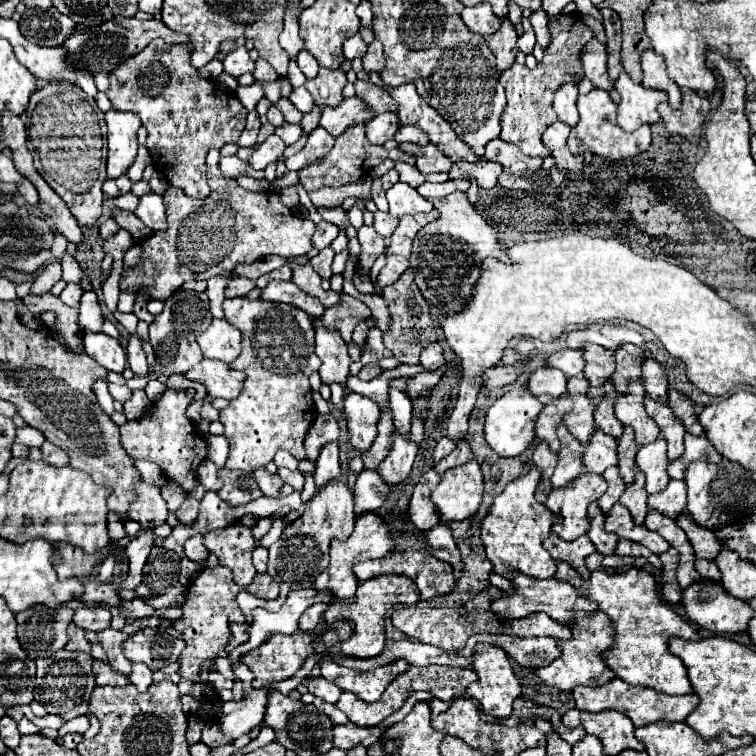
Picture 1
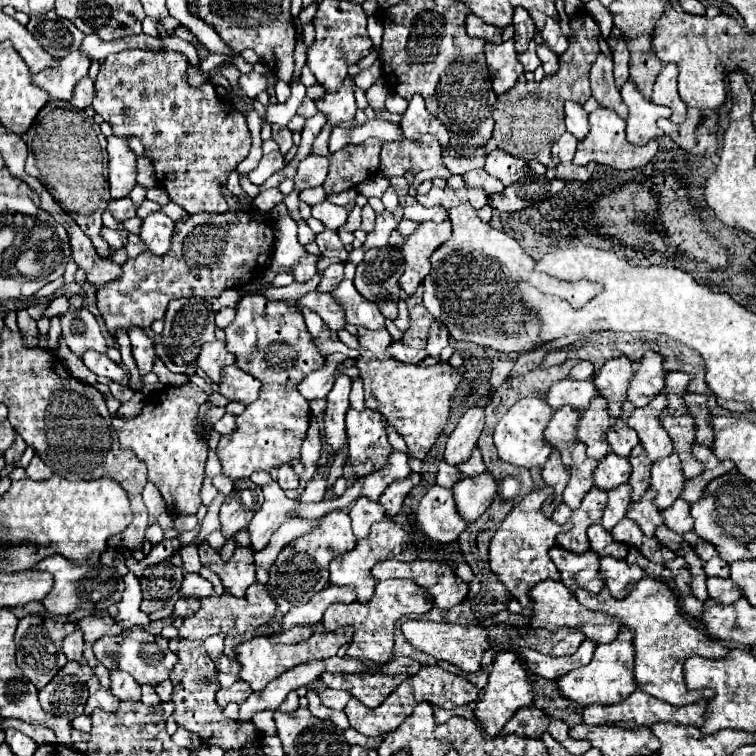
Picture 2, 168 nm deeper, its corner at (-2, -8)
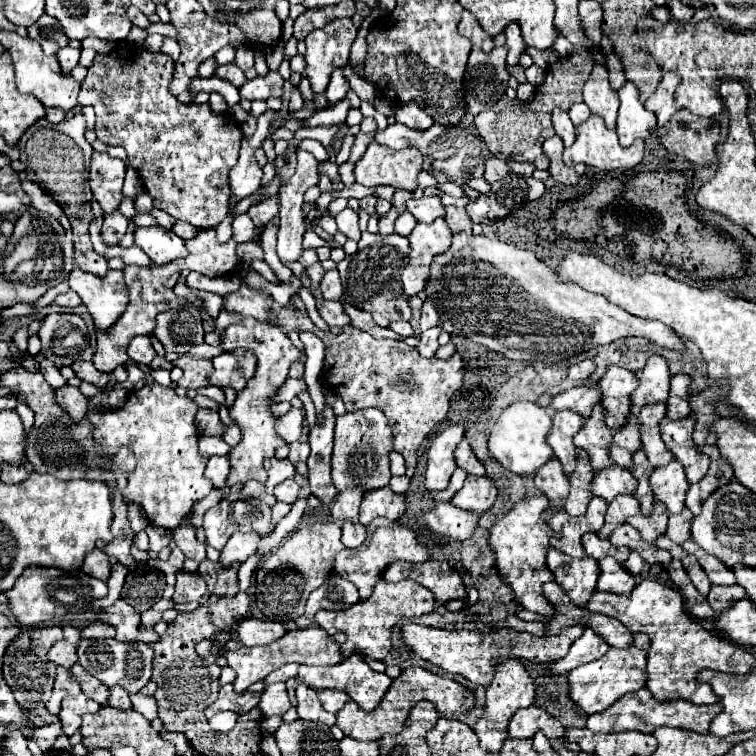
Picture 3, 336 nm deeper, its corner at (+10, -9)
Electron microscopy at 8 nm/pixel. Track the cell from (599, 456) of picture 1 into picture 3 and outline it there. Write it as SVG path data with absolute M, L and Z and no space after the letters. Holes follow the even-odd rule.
M614 464L612 468L604 468L596 474L592 482L592 494L612 502L620 494L634 494L636 486L638 480L632 476L632 472Z

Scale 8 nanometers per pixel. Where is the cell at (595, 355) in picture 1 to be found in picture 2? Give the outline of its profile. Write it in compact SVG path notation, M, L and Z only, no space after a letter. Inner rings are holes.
M614 357L594 375L594 385L602 397L610 403L622 403L626 399L628 379L632 377L632 361L628 357Z

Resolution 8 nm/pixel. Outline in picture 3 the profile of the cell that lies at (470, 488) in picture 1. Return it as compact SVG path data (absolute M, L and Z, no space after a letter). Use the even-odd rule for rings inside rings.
M468 476L462 490L456 492L456 496L450 500L454 506L460 506L462 510L470 512L486 512L492 508L494 500L498 496L498 488L492 484L488 476Z

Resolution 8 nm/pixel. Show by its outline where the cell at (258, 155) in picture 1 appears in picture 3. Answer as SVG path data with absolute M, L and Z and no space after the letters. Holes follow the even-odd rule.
M242 140L240 148L240 158L238 164L230 172L230 190L236 200L242 200L250 194L254 194L260 188L260 178L262 178L262 168L256 164L254 150L250 148L248 140Z

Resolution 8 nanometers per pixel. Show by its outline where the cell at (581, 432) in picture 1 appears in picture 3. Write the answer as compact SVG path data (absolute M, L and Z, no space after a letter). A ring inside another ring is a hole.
M598 404L592 410L590 418L586 420L582 432L578 432L574 436L574 444L590 454L592 466L596 470L604 470L604 468L612 466L612 460L610 460L612 436L614 436L614 430L610 430L606 426L606 422L604 422L604 408Z

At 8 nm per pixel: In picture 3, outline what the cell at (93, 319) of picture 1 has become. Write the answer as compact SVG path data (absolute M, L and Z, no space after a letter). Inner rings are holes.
M48 314L42 320L38 338L42 342L42 356L48 358L56 368L62 366L70 366L76 360L92 360L94 352L90 348L90 340L88 340L88 328L84 324L84 320L76 314Z

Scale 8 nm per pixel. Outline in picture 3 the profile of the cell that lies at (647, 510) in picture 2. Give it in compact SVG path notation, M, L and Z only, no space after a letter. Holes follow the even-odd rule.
M654 502L652 516L634 516L632 520L628 520L628 524L634 526L646 542L654 542L660 534L666 532L668 516L670 516L668 508L664 508L664 504L660 502Z

